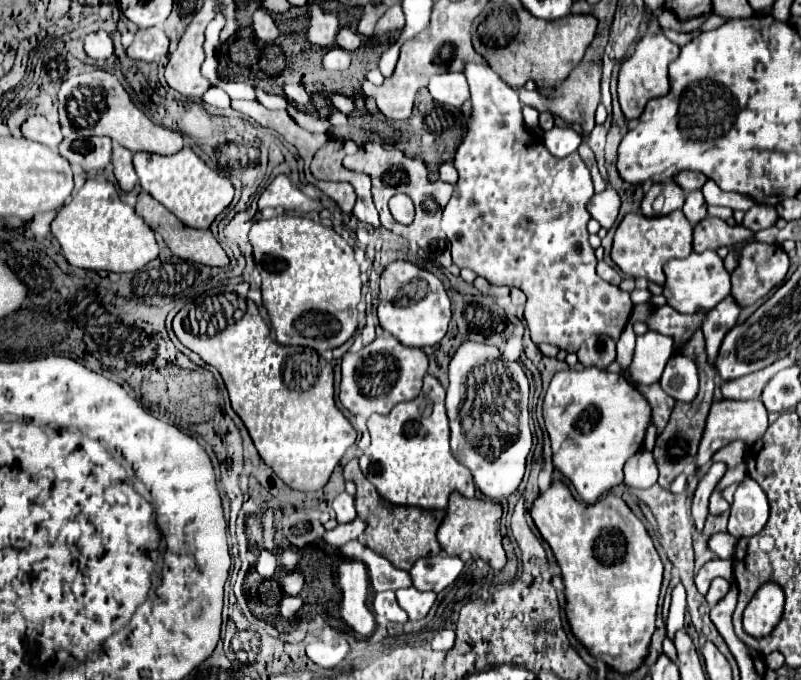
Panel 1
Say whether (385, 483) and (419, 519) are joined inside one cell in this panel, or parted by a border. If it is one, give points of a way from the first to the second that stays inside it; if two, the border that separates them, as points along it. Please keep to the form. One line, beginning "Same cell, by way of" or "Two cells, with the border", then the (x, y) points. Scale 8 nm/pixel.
Two cells, with the border (356, 457), (361, 472), (375, 486), (377, 492), (391, 504), (397, 506), (416, 506), (425, 510), (446, 509)

